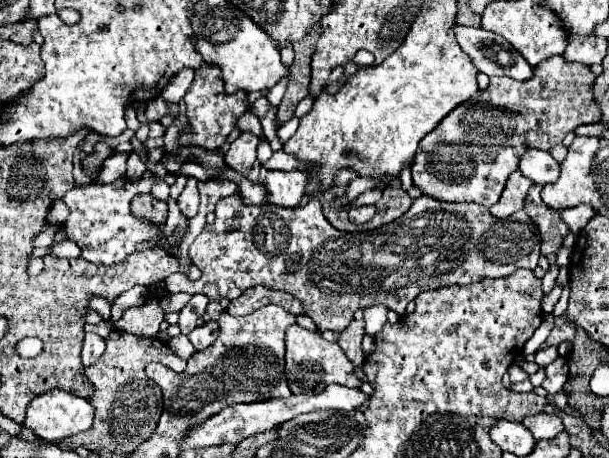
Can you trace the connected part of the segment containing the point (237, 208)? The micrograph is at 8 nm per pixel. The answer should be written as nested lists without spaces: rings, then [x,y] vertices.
[[[240,195],[226,197],[216,205],[216,219],[208,223],[202,233],[194,239],[188,249],[192,263],[202,271],[200,281],[185,282],[175,276],[165,279],[170,293],[204,293],[212,301],[240,297],[242,291],[254,285],[264,285],[268,289],[288,291],[302,305],[308,317],[314,319],[320,331],[344,331],[352,321],[352,313],[360,307],[370,307],[376,303],[404,315],[406,305],[422,291],[440,289],[446,285],[468,285],[480,279],[508,277],[516,269],[524,267],[534,271],[540,257],[540,237],[538,227],[532,223],[526,211],[518,211],[516,221],[498,221],[490,217],[490,211],[476,203],[444,203],[422,195],[414,201],[408,213],[400,219],[384,225],[382,229],[366,233],[342,233],[334,229],[322,215],[322,205],[314,197],[306,205],[296,209],[284,209],[274,205],[244,205]]]

